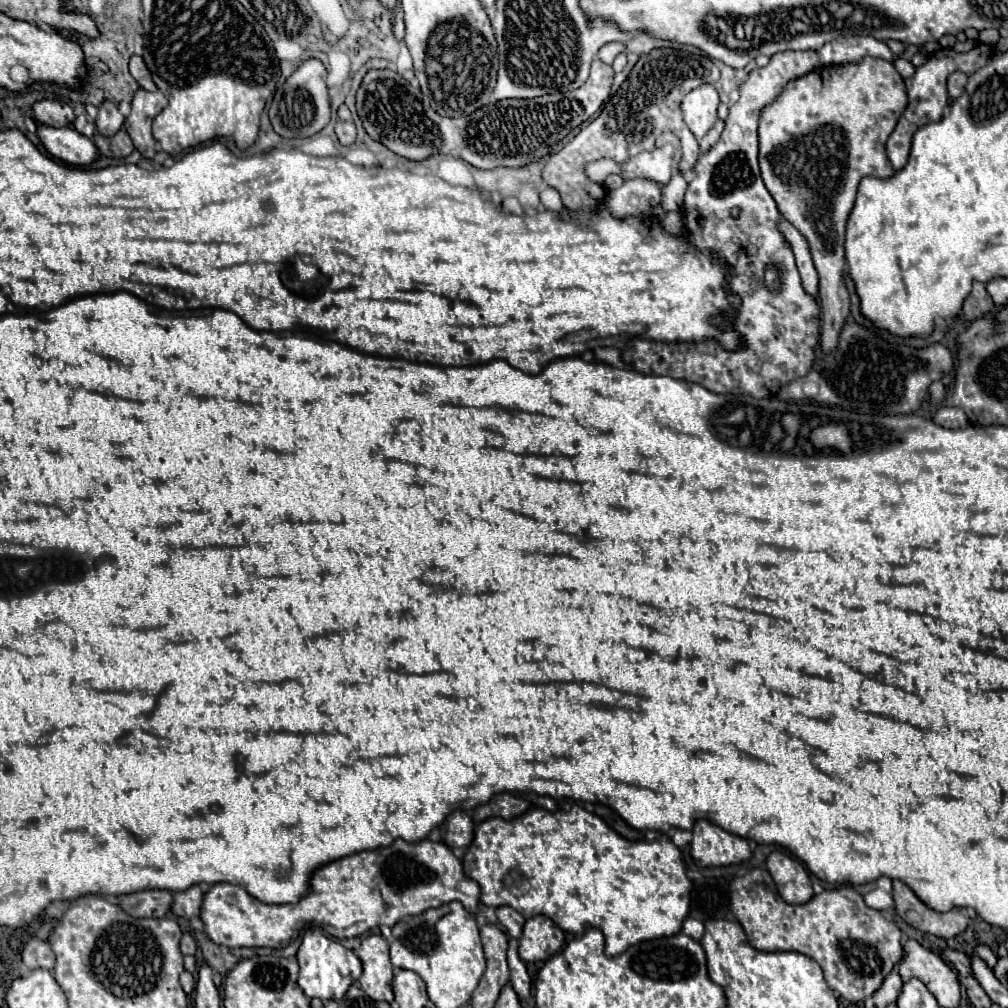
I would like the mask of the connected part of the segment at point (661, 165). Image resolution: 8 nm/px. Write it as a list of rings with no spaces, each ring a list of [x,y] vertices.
[[[672,144],[640,152],[632,160],[620,164],[620,176],[624,180],[646,178],[658,184],[668,184],[672,178],[672,156],[674,156]]]

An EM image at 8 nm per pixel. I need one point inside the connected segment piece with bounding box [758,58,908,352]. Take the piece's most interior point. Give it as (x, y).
(827, 130)

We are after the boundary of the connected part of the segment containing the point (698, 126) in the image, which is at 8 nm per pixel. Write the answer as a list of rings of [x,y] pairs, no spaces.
[[[702,84],[700,88],[694,88],[684,96],[682,100],[684,122],[698,140],[714,126],[718,118],[716,114],[718,104],[720,104],[720,98],[712,84]]]

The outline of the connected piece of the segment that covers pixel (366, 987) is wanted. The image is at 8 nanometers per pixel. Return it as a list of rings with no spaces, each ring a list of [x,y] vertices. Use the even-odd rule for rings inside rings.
[[[370,934],[362,940],[362,946],[358,950],[358,958],[364,966],[364,972],[360,976],[360,988],[372,996],[372,1000],[384,1000],[392,1002],[392,962],[388,954],[388,942],[378,936]]]

